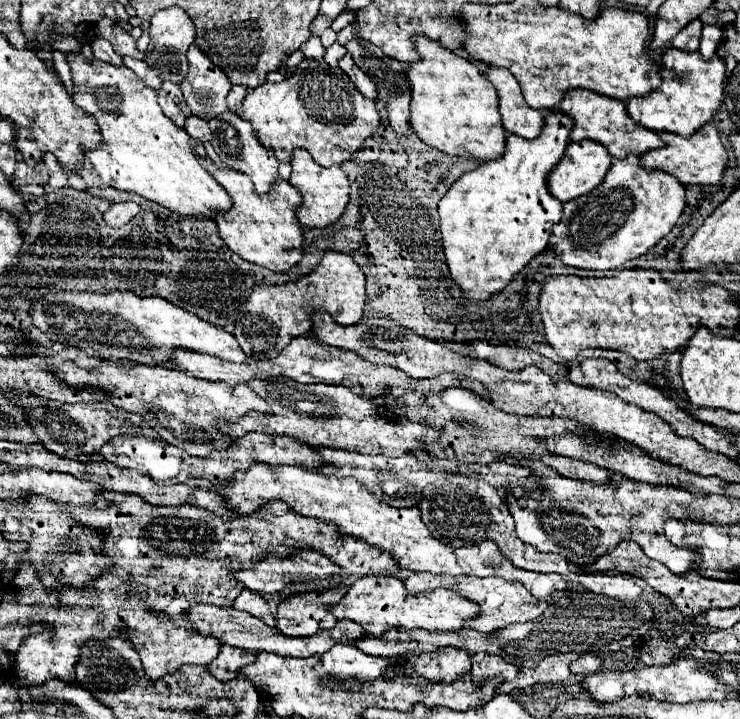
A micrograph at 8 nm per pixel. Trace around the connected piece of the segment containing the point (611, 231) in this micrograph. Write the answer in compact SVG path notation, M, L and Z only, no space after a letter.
M629 155L621 161L615 159L599 187L595 187L587 195L563 203L563 217L553 227L549 239L551 249L561 257L565 265L571 267L583 267L583 269L621 267L625 261L647 253L657 241L661 241L675 227L679 215L683 213L683 207L685 207L685 187L679 183L679 179L673 179L673 175L663 171L649 171L641 167L637 155Z

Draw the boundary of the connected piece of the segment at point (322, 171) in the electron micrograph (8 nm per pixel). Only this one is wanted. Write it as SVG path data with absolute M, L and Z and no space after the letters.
M297 149L293 151L293 157L291 157L291 177L289 177L289 183L293 187L297 187L297 191L301 193L303 201L301 205L297 207L297 219L303 227L325 227L329 223L335 223L347 201L349 201L349 179L347 175L341 171L341 167L333 165L333 167L321 167L313 161L313 157L305 151L305 149Z

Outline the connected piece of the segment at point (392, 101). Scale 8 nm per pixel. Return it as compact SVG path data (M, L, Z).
M351 39L345 47L347 47L347 53L353 57L353 61L357 63L357 67L361 67L361 71L365 71L371 77L371 81L377 83L377 89L381 93L379 101L385 103L387 119L391 127L397 133L407 133L409 131L409 83L407 83L405 67L403 67L405 63L397 59L389 59L379 47L375 47L367 39Z

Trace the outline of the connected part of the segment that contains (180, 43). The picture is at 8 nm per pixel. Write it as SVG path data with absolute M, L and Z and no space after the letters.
M167 7L157 11L151 17L151 27L149 27L149 47L145 51L145 63L149 67L153 67L153 71L157 71L157 75L163 81L171 81L171 83L181 83L187 75L187 49L189 45L195 41L195 27L193 21L189 19L189 15L185 15L185 11L181 11L181 7Z

